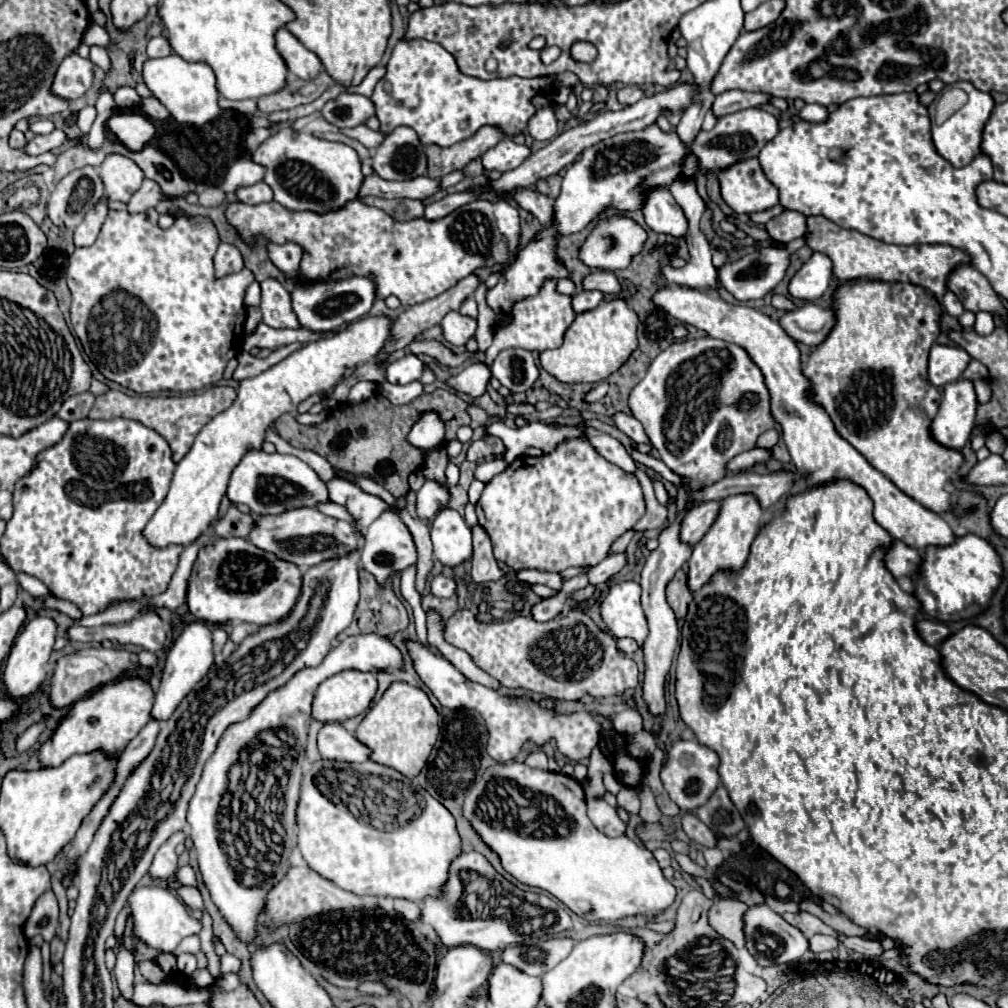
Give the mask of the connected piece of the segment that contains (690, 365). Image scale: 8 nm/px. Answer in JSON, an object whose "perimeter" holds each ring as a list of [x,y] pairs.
{"perimeter":[[[695,338],[673,342],[649,366],[647,376],[631,390],[631,414],[643,424],[653,448],[657,448],[667,468],[685,480],[689,492],[713,486],[727,476],[727,462],[739,452],[757,446],[757,438],[775,426],[769,410],[769,390],[759,366],[741,346],[721,342],[717,338]]]}

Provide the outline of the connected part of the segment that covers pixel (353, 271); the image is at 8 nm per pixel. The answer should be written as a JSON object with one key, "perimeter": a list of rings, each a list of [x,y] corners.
{"perimeter":[[[359,198],[353,202],[347,202],[341,210],[333,210],[329,214],[313,214],[311,210],[305,212],[293,212],[285,210],[279,202],[263,202],[263,204],[245,204],[245,202],[231,202],[227,206],[227,222],[237,230],[239,238],[247,242],[249,246],[257,244],[257,238],[263,236],[267,242],[297,242],[305,250],[305,258],[301,258],[301,278],[287,278],[289,284],[295,284],[297,280],[305,282],[333,282],[333,280],[345,280],[353,276],[367,276],[373,278],[377,290],[377,298],[385,300],[387,296],[397,296],[403,304],[403,308],[421,304],[429,298],[435,298],[437,294],[449,290],[455,286],[461,278],[469,276],[481,266],[491,266],[495,262],[511,262],[511,252],[517,248],[519,242],[519,212],[505,200],[497,202],[485,202],[485,200],[473,200],[445,218],[439,220],[427,220],[425,216],[413,218],[409,222],[397,222],[395,218],[389,218],[383,210],[377,210],[375,206],[365,206]]]}

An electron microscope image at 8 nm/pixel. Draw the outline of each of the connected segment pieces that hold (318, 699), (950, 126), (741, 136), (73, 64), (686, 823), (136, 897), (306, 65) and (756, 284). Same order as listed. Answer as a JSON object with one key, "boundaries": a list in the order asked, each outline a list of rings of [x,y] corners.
{"boundaries":[[[[343,670],[317,686],[313,698],[313,718],[319,722],[345,722],[363,714],[377,694],[373,672]]],[[[961,82],[961,90],[965,90],[969,94],[969,100],[963,108],[959,108],[953,116],[949,116],[943,124],[937,124],[933,118],[935,118],[935,108],[937,104],[933,102],[929,106],[929,116],[931,116],[931,136],[933,136],[933,144],[937,148],[937,152],[949,160],[953,166],[965,166],[969,164],[977,154],[981,154],[981,130],[985,128],[985,122],[989,120],[989,114],[993,112],[993,98],[991,94],[987,92],[981,92],[977,90],[973,84],[969,82]]],[[[747,108],[727,116],[721,116],[713,130],[699,132],[697,140],[693,142],[693,154],[699,158],[701,170],[723,170],[739,160],[753,158],[761,152],[761,148],[771,142],[779,134],[779,120],[765,112],[763,108]]],[[[69,54],[63,58],[57,74],[53,78],[53,94],[61,100],[77,100],[81,98],[89,86],[93,84],[93,64],[77,54]]],[[[683,812],[683,814],[681,814],[681,826],[683,826],[683,832],[685,832],[691,840],[695,840],[695,842],[699,842],[699,844],[703,844],[703,846],[715,846],[715,842],[717,842],[715,834],[713,834],[695,814]]],[[[145,886],[135,888],[127,900],[133,916],[133,942],[143,942],[149,948],[155,948],[159,952],[175,952],[177,944],[191,934],[201,932],[201,922],[195,920],[185,904],[169,892],[169,888],[161,886]]],[[[287,28],[277,30],[275,40],[277,40],[277,50],[291,74],[295,74],[301,80],[313,80],[321,72],[323,68],[321,60],[313,52],[309,52]]],[[[797,238],[793,242],[787,242],[783,246],[761,246],[759,250],[739,258],[739,260],[729,260],[719,268],[719,280],[725,286],[727,292],[731,292],[737,300],[745,302],[745,300],[755,300],[755,298],[763,298],[765,294],[769,294],[785,276],[789,264],[791,264],[791,256],[805,244],[803,238]]]]}

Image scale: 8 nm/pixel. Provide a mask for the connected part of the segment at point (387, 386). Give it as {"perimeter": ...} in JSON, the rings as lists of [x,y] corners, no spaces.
{"perimeter":[[[383,382],[379,386],[379,392],[385,398],[389,398],[393,404],[407,404],[413,398],[417,398],[419,394],[423,394],[423,384],[411,382],[411,384],[405,384],[405,386],[397,386],[397,384],[391,384],[391,382]]]}

